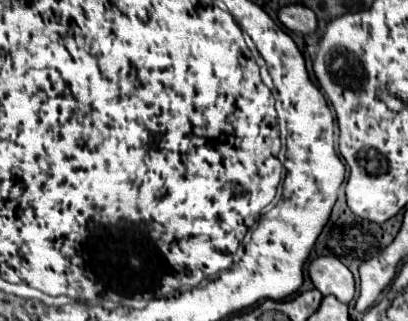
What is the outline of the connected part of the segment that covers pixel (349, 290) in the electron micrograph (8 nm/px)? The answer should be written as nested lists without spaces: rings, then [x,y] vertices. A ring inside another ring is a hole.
[[[320,256],[310,264],[310,278],[314,286],[324,294],[332,294],[344,304],[354,298],[356,282],[352,272],[334,256]]]

